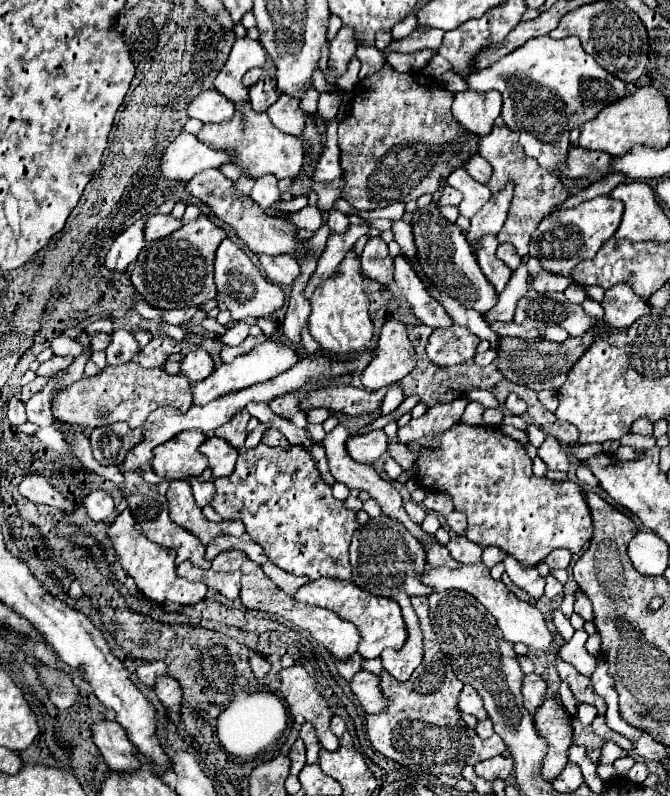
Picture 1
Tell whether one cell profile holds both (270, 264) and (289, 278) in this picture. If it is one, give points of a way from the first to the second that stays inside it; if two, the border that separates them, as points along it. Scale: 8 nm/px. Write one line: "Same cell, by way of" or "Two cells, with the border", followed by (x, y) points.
Same cell, by way of (280, 274)

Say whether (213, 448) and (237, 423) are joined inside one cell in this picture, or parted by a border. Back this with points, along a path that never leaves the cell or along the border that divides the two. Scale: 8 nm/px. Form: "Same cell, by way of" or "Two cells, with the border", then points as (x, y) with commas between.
Two cells, with the border (214, 435), (218, 436), (219, 438), (227, 440), (227, 442), (231, 444), (231, 446), (234, 446), (235, 448), (241, 450)

